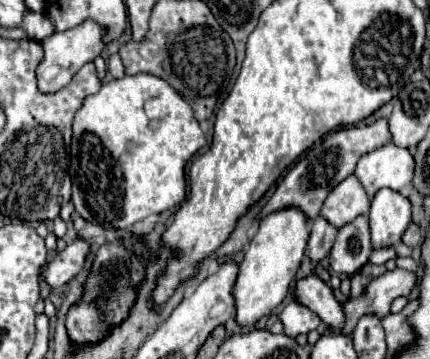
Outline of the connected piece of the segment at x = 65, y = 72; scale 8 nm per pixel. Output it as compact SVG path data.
M83 21L81 25L77 25L73 29L65 29L61 33L53 33L47 39L43 39L45 59L37 67L39 89L49 93L49 91L59 91L61 87L65 87L85 63L93 61L97 55L103 53L103 49L107 47L103 37L105 37L105 27L103 25L97 25L95 21Z

